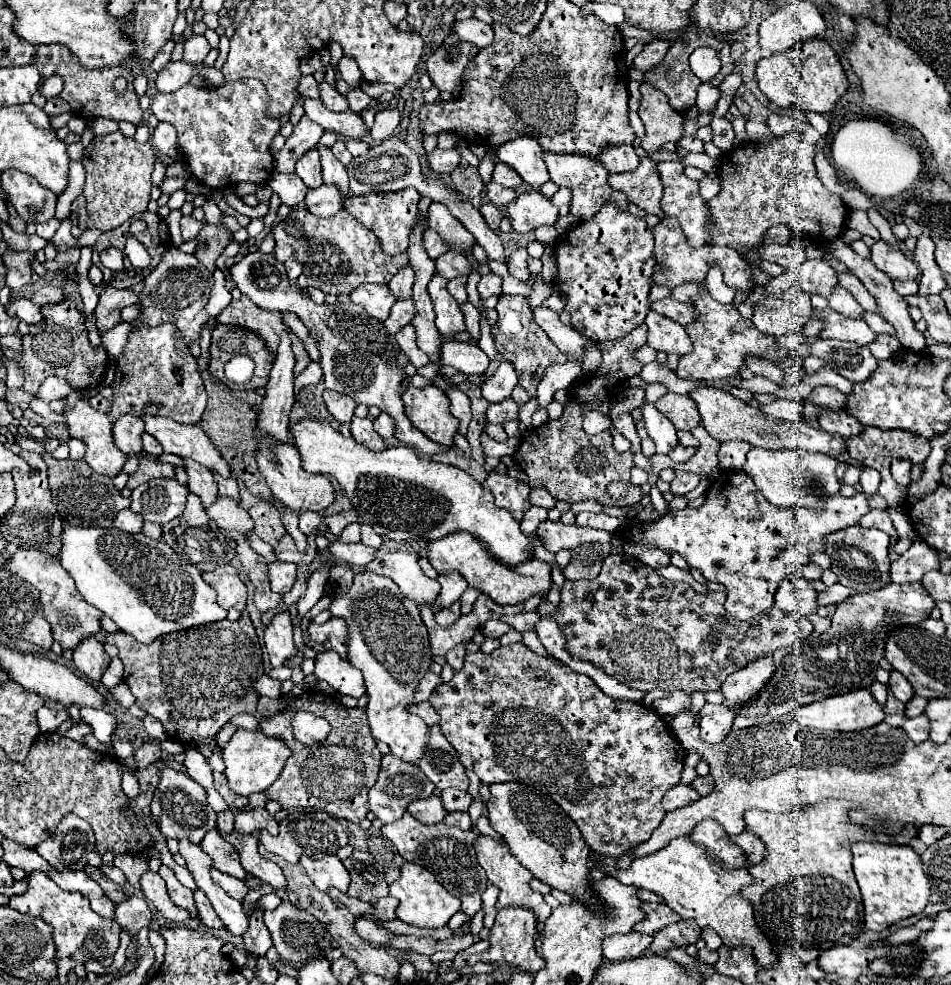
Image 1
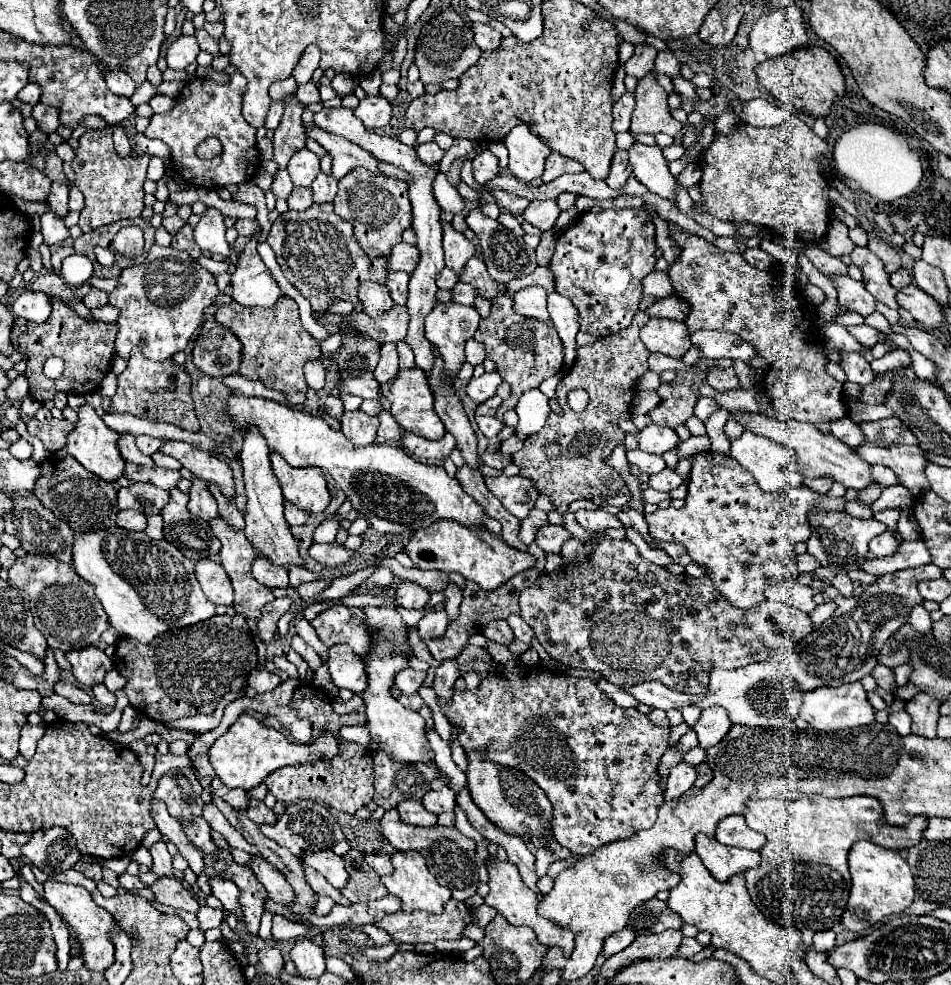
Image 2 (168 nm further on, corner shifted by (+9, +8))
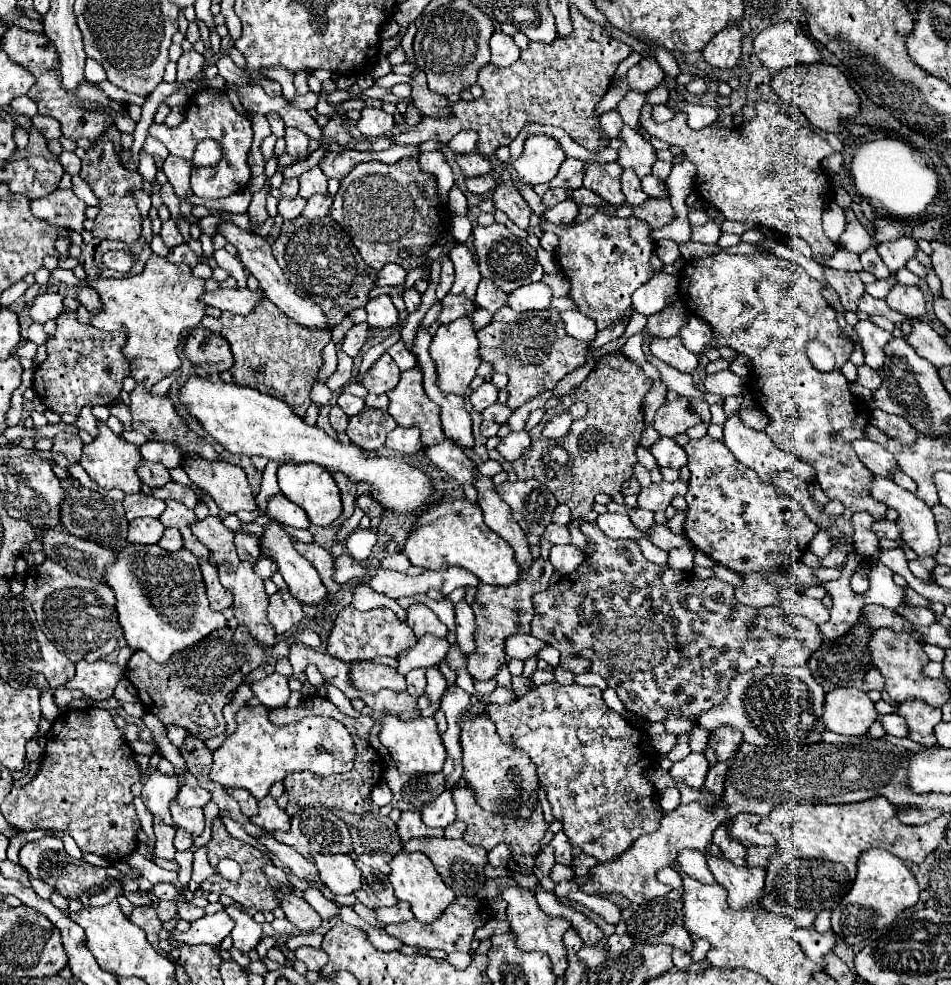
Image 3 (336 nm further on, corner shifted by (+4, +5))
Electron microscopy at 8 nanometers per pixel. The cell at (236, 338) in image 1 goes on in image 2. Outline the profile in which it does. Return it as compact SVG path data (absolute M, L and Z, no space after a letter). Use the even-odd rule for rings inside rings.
M206 319L194 341L194 365L210 377L226 377L240 369L242 343L216 319Z

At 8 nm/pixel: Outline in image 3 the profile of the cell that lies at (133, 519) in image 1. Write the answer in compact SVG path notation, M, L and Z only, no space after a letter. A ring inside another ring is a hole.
M137 518L129 522L129 536L127 540L131 544L157 544L163 536L163 526L157 518Z

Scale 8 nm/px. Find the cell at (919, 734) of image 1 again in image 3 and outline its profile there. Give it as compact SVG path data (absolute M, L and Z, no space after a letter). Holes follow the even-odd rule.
M887 714L887 716L879 716L879 722L883 724L887 734L893 736L907 736L907 726L905 720L899 714Z

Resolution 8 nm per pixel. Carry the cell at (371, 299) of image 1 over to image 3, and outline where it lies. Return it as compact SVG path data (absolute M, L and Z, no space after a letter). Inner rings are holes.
M379 296L367 302L367 324L369 328L393 328L399 324L399 310L393 306L391 296Z

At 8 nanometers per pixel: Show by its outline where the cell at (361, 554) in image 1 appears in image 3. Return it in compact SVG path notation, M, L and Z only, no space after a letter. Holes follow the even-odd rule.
M295 542L293 546L295 546L295 550L297 550L303 558L307 558L307 560L311 562L311 566L319 572L319 576L321 576L321 580L325 582L327 590L329 590L331 594L335 594L335 592L339 590L339 584L333 582L333 556L331 556L331 552L325 550L325 548L321 548L319 544Z

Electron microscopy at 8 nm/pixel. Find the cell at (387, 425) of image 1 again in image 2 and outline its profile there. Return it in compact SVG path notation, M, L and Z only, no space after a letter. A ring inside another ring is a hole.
M382 409L376 417L380 421L380 425L378 425L378 439L380 441L400 441L400 435L404 433L404 429L396 423L392 413Z

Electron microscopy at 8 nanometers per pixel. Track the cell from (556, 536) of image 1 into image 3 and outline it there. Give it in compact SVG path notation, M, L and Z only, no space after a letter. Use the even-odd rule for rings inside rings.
M569 544L569 546L553 546L551 554L549 554L549 562L553 564L553 568L561 576L571 574L583 560L585 560L583 552L577 550L573 544Z

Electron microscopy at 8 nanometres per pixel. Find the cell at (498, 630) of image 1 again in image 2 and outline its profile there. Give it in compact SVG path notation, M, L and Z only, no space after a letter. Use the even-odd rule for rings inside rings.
M498 619L498 621L490 621L486 625L486 629L482 631L482 635L490 641L496 641L496 643L502 643L502 645L510 645L514 641L514 635L512 635L512 629L508 627L508 623L504 619Z

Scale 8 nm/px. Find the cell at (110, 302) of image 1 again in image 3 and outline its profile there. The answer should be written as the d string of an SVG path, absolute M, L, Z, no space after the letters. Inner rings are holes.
M89 286L81 288L81 292L77 294L77 300L79 300L79 304L81 304L81 306L85 306L91 314L95 314L95 312L99 312L99 310L101 310L101 300L99 300L97 292L95 292L95 290L91 290Z

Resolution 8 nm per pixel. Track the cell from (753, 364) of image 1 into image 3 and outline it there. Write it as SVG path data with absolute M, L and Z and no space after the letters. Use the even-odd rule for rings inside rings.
M687 316L687 322L679 330L679 336L681 336L685 348L697 356L701 356L705 352L705 348L711 346L711 330L709 330L707 322L697 316Z

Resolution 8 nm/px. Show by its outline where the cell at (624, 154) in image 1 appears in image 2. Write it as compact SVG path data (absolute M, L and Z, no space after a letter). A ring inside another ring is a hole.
M618 149L612 157L612 165L610 165L610 173L606 177L606 183L614 189L622 187L626 183L626 179L630 177L630 173L632 173L632 165L628 161L628 151Z

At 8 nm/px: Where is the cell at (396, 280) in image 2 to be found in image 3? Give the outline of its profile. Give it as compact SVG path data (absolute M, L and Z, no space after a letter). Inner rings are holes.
M409 288L409 290L403 294L403 300L405 300L407 312L415 312L415 310L421 306L421 294L419 294L415 288Z

